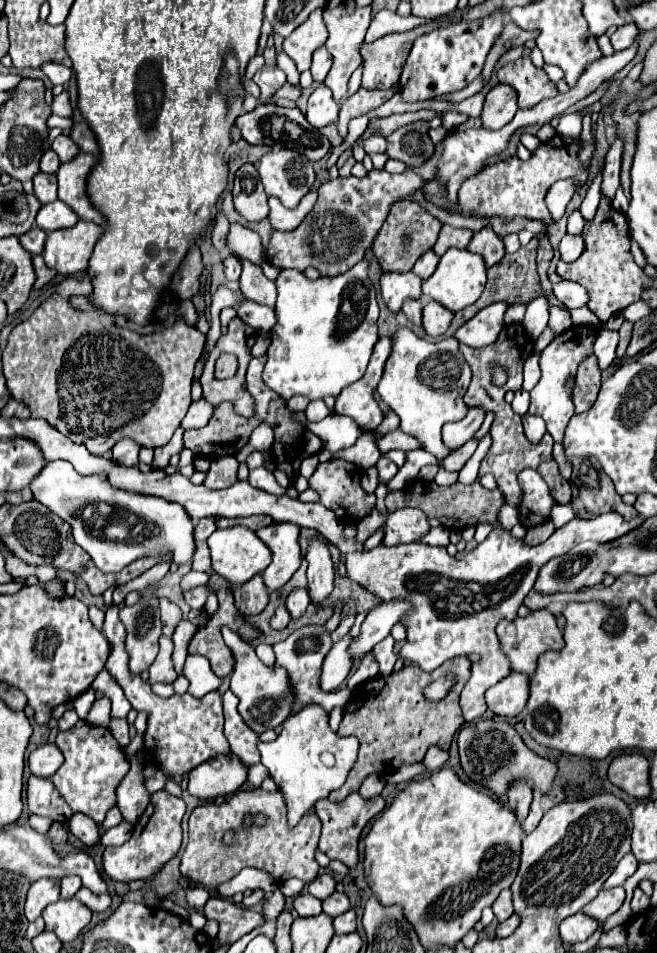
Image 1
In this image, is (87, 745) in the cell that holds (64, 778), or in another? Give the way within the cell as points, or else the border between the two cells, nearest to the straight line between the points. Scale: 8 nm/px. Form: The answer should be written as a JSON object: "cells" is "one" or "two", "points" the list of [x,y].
{"cells":"one","points":[[80,770],[82,759]]}

